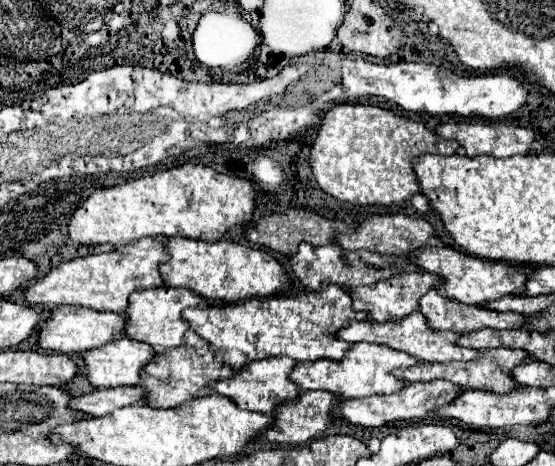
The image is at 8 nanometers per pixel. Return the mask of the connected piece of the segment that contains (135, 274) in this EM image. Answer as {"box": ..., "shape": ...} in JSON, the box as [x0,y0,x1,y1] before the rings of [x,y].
{"box":[24,238,170,312],"shape":[[[140,238],[126,246],[116,248],[114,252],[104,252],[96,256],[74,258],[70,262],[62,262],[54,266],[48,274],[38,278],[32,286],[24,288],[24,300],[28,304],[74,304],[84,306],[96,312],[118,312],[126,310],[128,296],[138,288],[156,288],[164,286],[158,266],[166,262],[170,256],[164,252],[164,238]]]}

